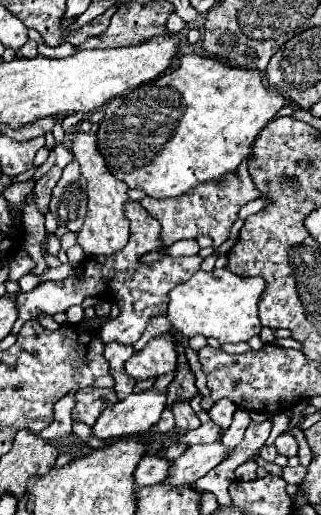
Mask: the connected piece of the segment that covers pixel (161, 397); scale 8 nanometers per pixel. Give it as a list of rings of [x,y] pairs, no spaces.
[[[145,389],[107,407],[93,425],[93,437],[121,439],[155,425],[165,409],[165,391]]]

